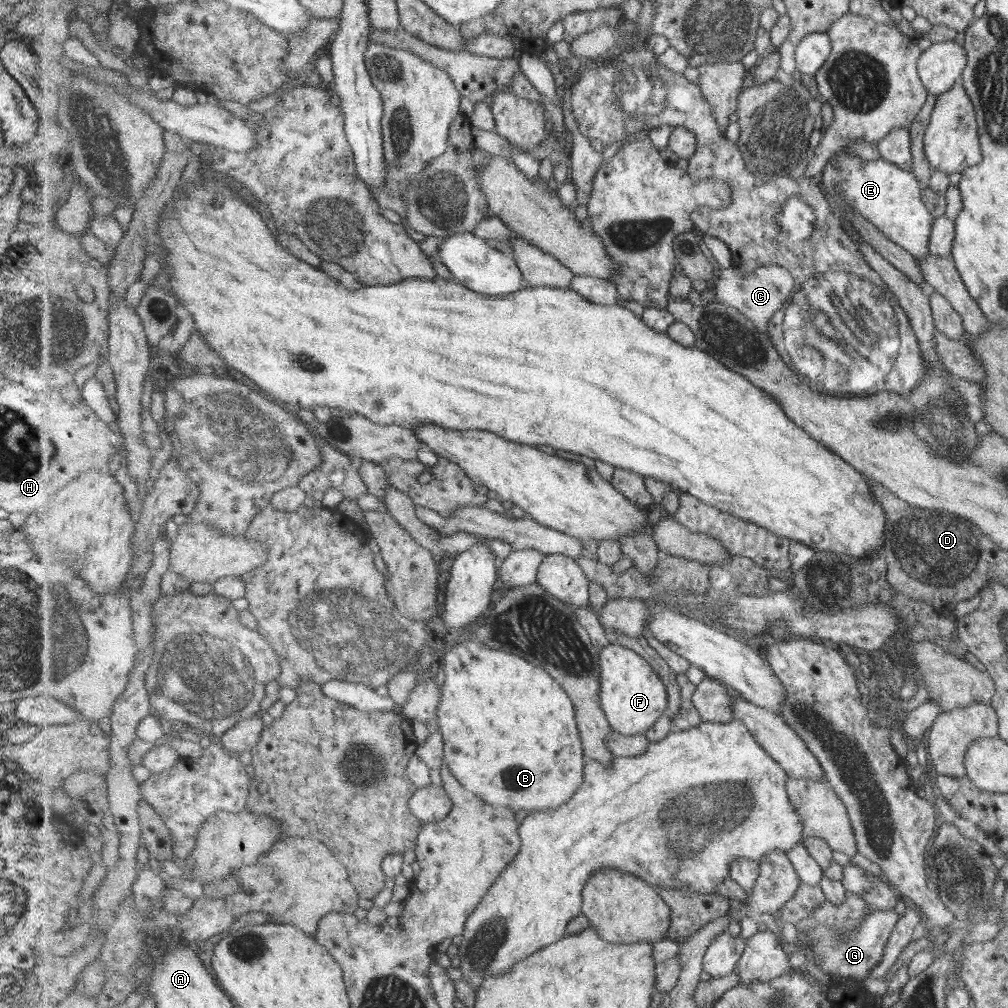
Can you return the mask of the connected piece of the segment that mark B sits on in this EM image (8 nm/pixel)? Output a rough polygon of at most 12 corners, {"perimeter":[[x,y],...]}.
{"perimeter":[[469,640],[443,658],[444,759],[541,812],[584,781],[548,670]]}

